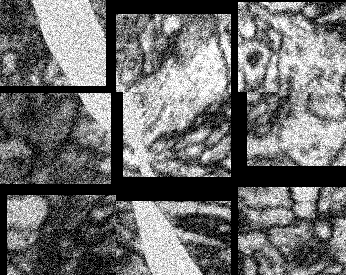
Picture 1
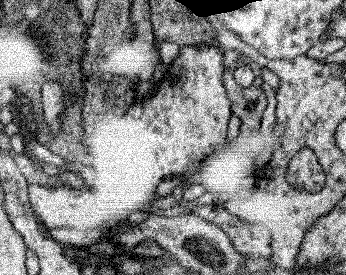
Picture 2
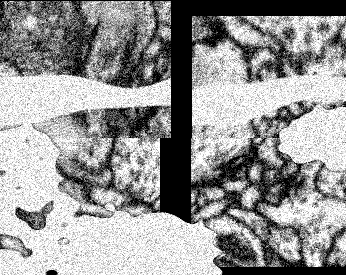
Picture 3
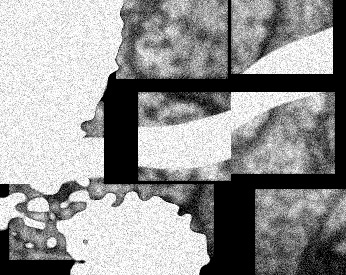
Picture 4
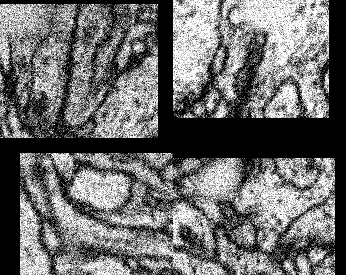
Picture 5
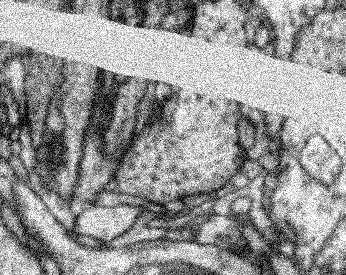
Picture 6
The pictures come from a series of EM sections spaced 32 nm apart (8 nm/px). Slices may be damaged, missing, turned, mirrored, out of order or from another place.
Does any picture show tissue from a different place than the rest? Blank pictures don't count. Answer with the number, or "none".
4

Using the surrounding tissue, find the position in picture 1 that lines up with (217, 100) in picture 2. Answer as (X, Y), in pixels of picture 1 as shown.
(215, 65)

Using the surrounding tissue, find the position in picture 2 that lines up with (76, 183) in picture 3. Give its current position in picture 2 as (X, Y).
(75, 168)

